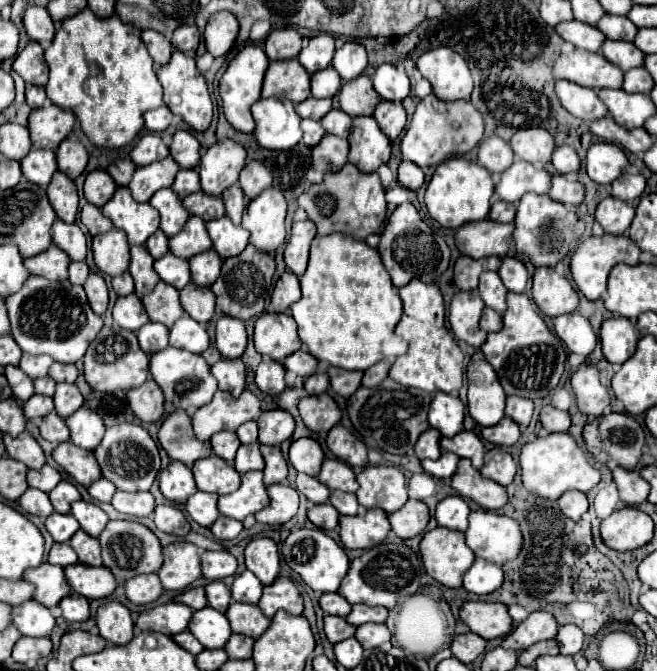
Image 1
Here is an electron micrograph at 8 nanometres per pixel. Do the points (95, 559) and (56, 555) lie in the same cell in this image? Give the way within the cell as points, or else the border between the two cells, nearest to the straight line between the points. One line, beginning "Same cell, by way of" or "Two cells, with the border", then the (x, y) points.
Two cells, with the border (69, 542), (71, 544), (71, 547), (73, 547), (73, 549), (75, 550), (75, 553), (77, 553), (78, 562)

